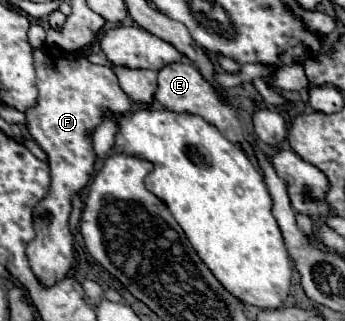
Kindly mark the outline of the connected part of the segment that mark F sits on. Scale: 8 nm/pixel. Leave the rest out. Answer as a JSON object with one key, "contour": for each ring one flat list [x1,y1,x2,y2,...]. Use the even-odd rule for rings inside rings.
{"contour":[[55,46,35,50,39,104,27,110,27,130,33,140,47,154,51,168,51,188,33,212,35,238,27,244,27,258,33,274,43,288,55,286,67,276,73,262,73,236,69,230,71,196,89,182,95,166,95,152,91,146,91,132,103,122,105,112,123,110,131,112,133,102,121,90,117,76,109,66,91,64,85,54,65,52]]}

